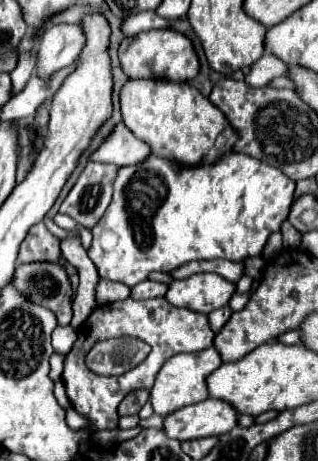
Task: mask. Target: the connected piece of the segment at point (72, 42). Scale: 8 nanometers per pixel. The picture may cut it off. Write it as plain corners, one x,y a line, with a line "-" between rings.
54,24
46,28
38,48
38,76
48,82
54,72
74,64
78,50
82,50
82,32
78,24

